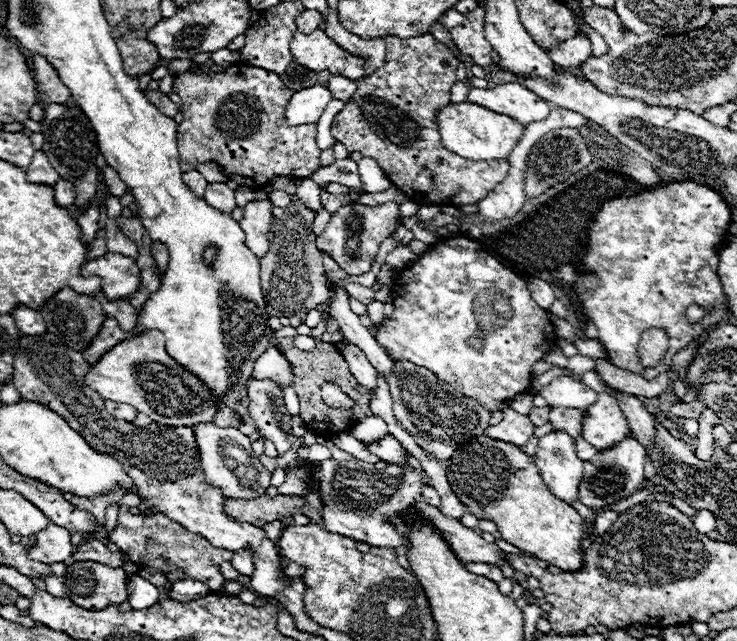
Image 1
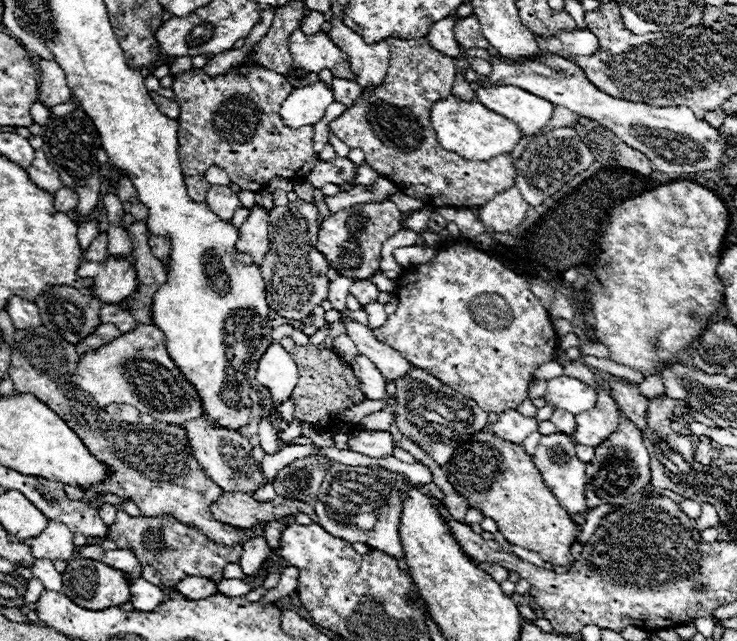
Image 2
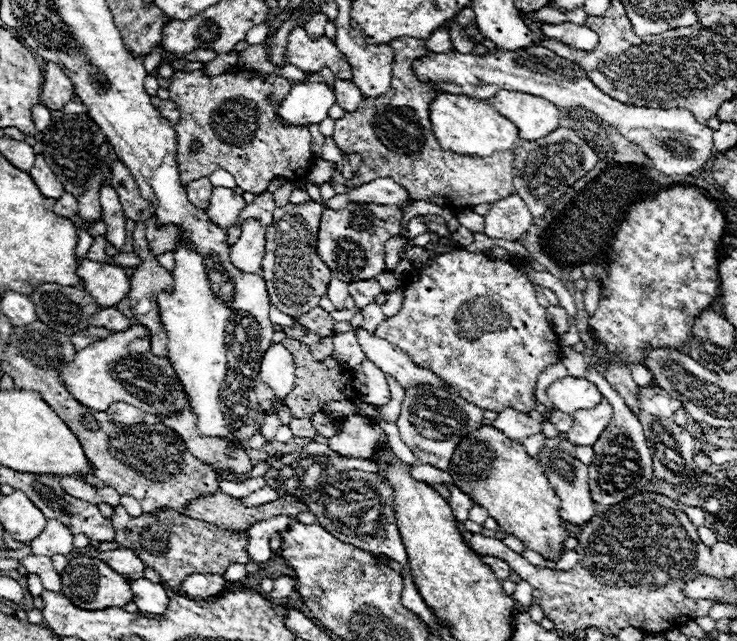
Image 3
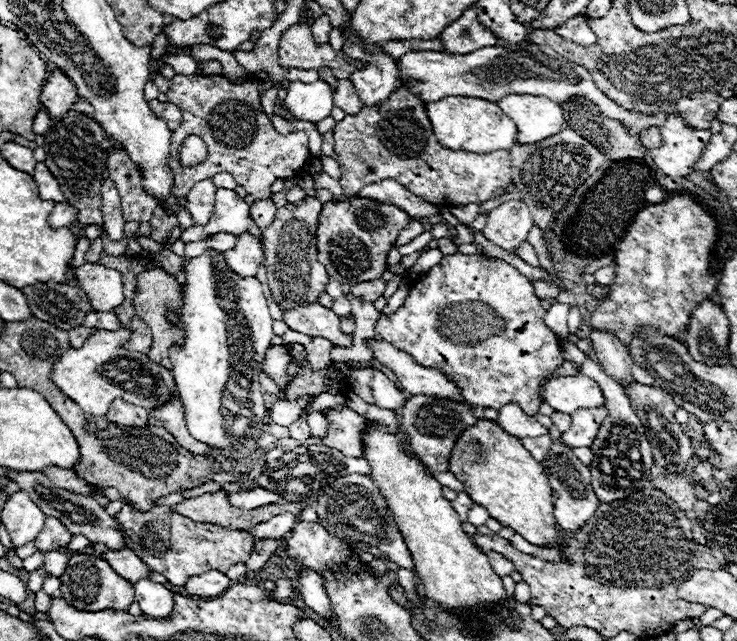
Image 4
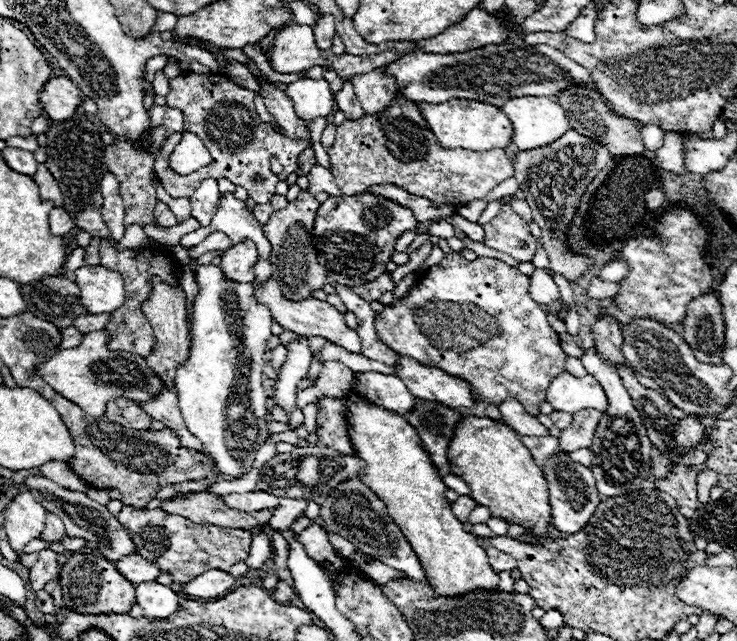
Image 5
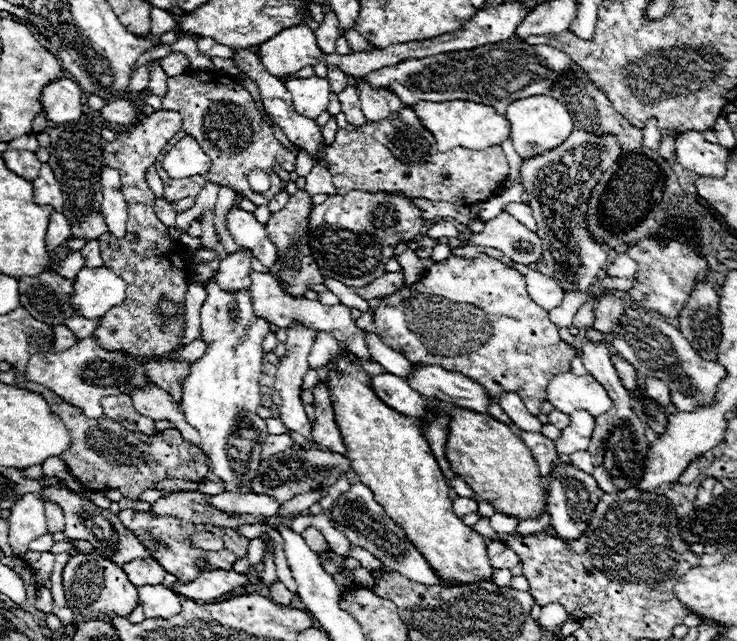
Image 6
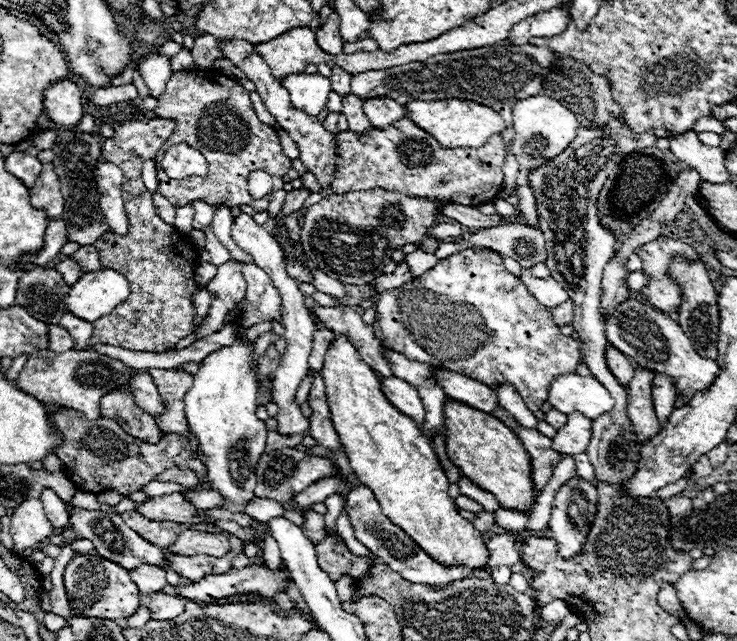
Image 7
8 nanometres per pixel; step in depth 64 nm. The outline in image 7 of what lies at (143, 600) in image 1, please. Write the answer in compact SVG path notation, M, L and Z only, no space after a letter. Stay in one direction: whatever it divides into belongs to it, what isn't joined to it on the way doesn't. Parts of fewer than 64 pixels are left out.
M162 592L150 594L150 602L148 602L148 610L150 610L152 620L172 620L184 612L184 606L186 606L186 598L166 596Z

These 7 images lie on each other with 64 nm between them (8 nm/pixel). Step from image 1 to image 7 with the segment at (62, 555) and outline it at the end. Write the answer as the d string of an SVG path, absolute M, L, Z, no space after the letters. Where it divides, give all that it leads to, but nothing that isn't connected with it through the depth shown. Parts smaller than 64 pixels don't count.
M44 488L42 494L40 494L40 502L42 502L44 512L50 518L50 522L54 522L54 528L62 528L68 522L66 504L58 498L58 494L54 490Z

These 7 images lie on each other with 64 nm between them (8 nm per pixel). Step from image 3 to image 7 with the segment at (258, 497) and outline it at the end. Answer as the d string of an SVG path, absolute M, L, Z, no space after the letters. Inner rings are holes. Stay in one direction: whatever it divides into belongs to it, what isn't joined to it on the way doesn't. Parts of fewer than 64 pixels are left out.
M184 490L182 494L196 508L204 508L204 510L206 508L218 508L224 502L224 498L218 492L214 492L214 490ZM254 498L254 502L250 502L250 506L246 506L246 514L258 522L268 522L274 516L284 516L284 506L280 502L274 500L266 500L266 498Z

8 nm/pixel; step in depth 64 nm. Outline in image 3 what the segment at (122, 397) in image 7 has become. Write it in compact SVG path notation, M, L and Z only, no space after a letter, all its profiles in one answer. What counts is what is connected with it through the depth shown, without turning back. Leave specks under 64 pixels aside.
M114 402L114 404L106 410L106 414L110 416L110 420L114 420L114 422L118 422L118 424L128 424L128 426L132 426L132 424L142 424L142 422L144 422L144 416L146 416L144 410L132 406L132 404L126 404L126 402Z

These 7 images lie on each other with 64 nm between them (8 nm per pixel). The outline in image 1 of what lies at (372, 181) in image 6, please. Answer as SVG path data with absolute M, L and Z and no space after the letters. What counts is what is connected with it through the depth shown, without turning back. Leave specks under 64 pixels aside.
M424 34L422 38L384 38L386 42L386 66L366 80L358 80L358 90L354 98L344 106L344 110L336 116L332 122L332 136L342 142L348 150L360 150L364 156L374 158L386 178L408 198L412 198L418 206L422 204L478 204L486 198L490 190L498 182L502 182L508 176L510 164L508 160L466 160L458 154L446 150L442 146L438 126L434 122L436 112L450 102L450 88L454 86L458 60L450 50L442 44L438 44L432 34Z

